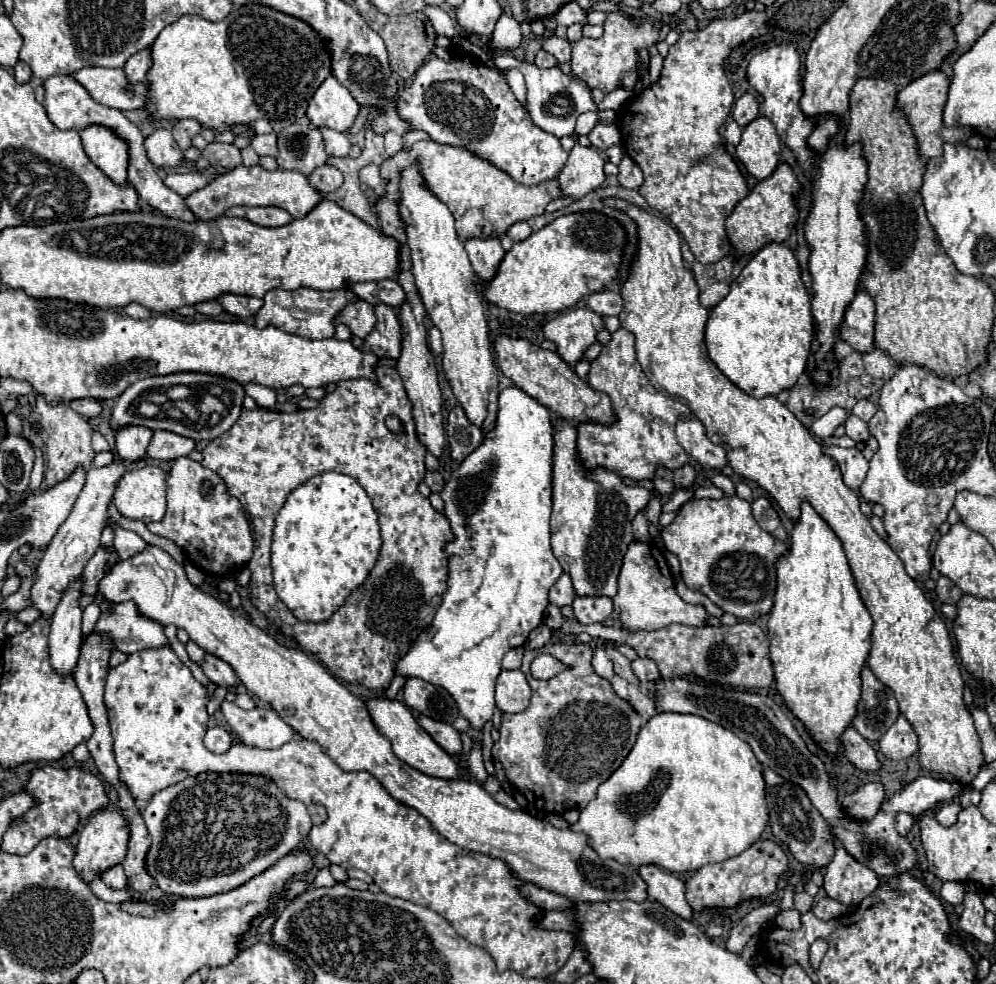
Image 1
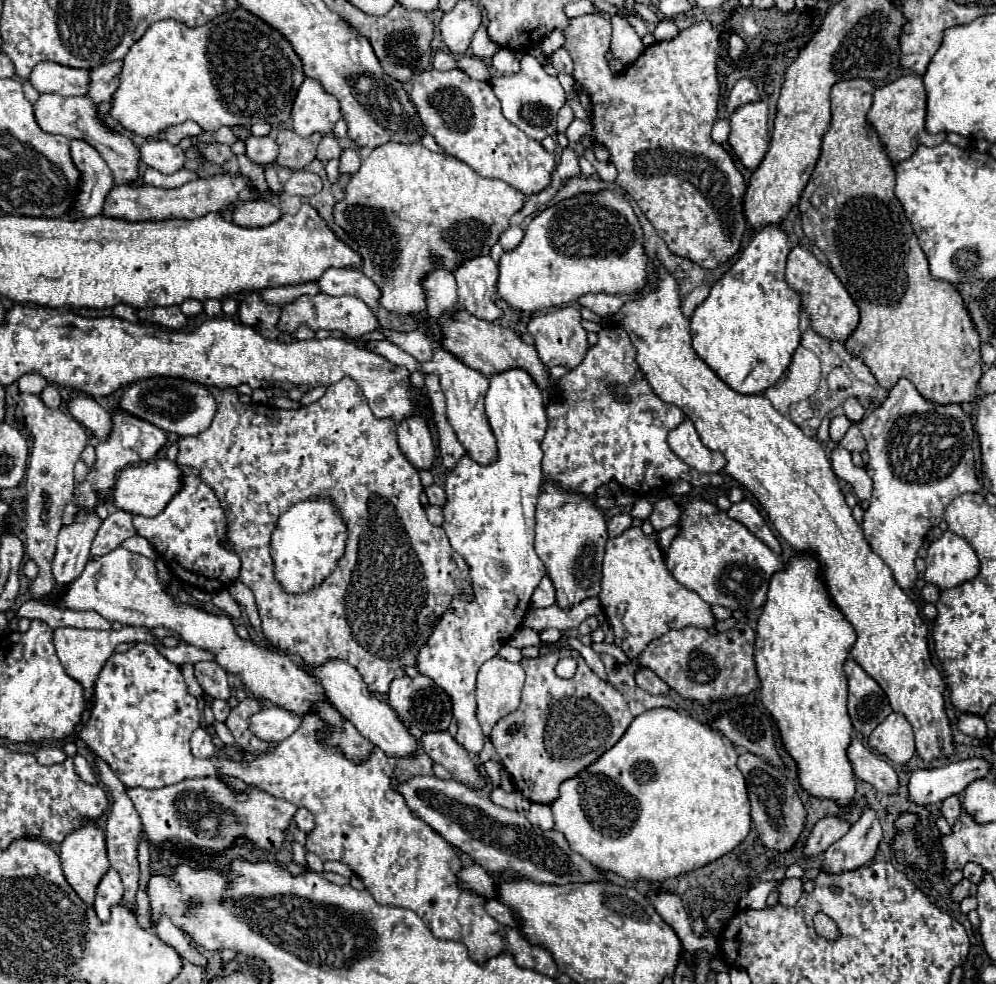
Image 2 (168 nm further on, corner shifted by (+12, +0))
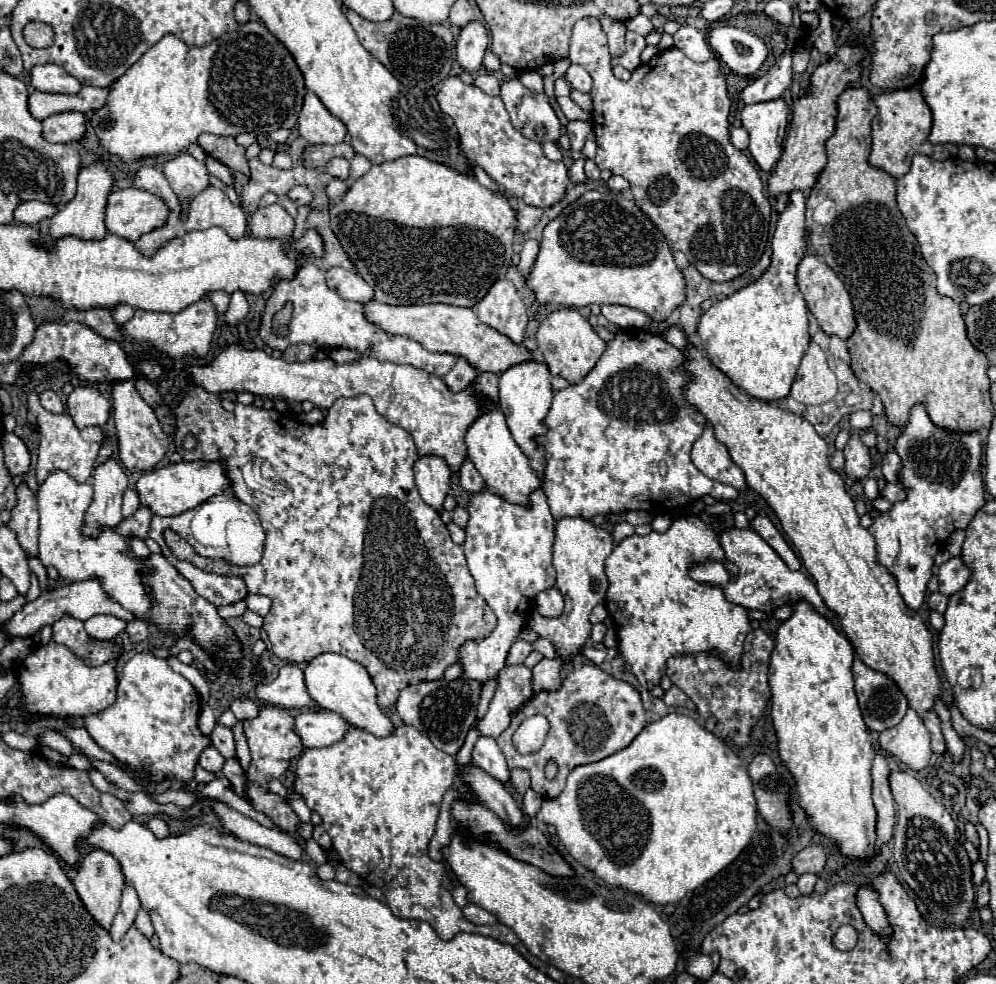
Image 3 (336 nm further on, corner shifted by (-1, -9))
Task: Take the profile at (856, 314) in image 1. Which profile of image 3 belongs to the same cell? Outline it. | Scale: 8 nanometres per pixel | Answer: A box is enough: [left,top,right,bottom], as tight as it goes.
[797,254,855,340]

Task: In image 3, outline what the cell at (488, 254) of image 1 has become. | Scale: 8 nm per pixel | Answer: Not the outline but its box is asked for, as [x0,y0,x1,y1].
[475,278,529,342]

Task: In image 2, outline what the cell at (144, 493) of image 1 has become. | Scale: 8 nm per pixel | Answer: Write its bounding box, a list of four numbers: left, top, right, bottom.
[114,459,182,517]

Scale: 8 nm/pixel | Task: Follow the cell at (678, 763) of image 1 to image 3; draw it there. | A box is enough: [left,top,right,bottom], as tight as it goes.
[537,714,757,904]

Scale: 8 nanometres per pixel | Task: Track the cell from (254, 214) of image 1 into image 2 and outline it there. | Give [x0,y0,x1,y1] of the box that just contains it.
[232,199,282,227]

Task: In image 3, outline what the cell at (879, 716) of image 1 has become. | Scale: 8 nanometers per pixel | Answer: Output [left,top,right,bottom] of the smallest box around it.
[851,658,907,732]

